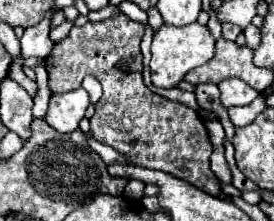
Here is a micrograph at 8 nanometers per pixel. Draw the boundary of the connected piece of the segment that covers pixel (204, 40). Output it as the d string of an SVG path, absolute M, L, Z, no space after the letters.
M198 22L190 24L190 26L182 26L182 28L170 28L170 26L162 26L152 40L152 60L150 60L150 68L152 68L152 84L158 88L176 88L184 76L206 64L208 60L214 58L214 44L216 38L210 34L210 30Z

